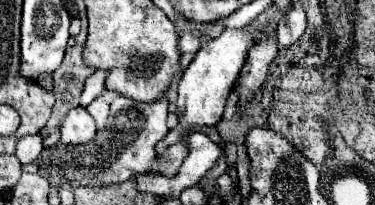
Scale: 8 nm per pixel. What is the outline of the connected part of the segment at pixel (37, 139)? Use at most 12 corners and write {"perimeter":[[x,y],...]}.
{"perimeter":[[26,135],[16,145],[20,161],[34,161],[42,151],[40,135]]}

